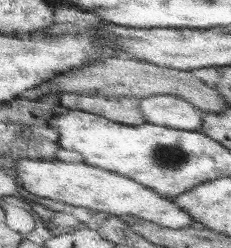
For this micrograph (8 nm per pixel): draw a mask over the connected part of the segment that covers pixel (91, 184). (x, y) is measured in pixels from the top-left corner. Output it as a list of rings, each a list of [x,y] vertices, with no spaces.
[[[21,160],[17,176],[25,190],[43,197],[62,200],[72,206],[81,206],[97,212],[133,215],[141,221],[153,222],[172,229],[192,227],[196,221],[181,209],[172,197],[163,196],[149,186],[117,172],[111,172],[85,163],[61,160]]]

